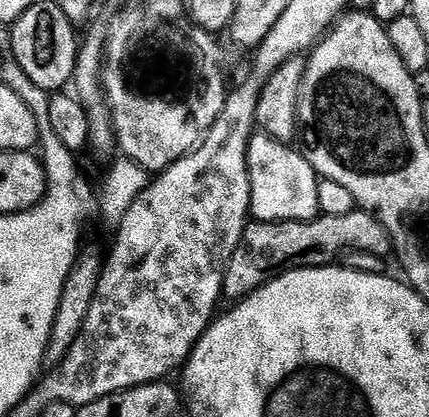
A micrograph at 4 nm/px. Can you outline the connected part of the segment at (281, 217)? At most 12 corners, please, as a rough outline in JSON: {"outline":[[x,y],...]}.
{"outline":[[254,132],[245,162],[258,221],[312,221],[304,152]]}

